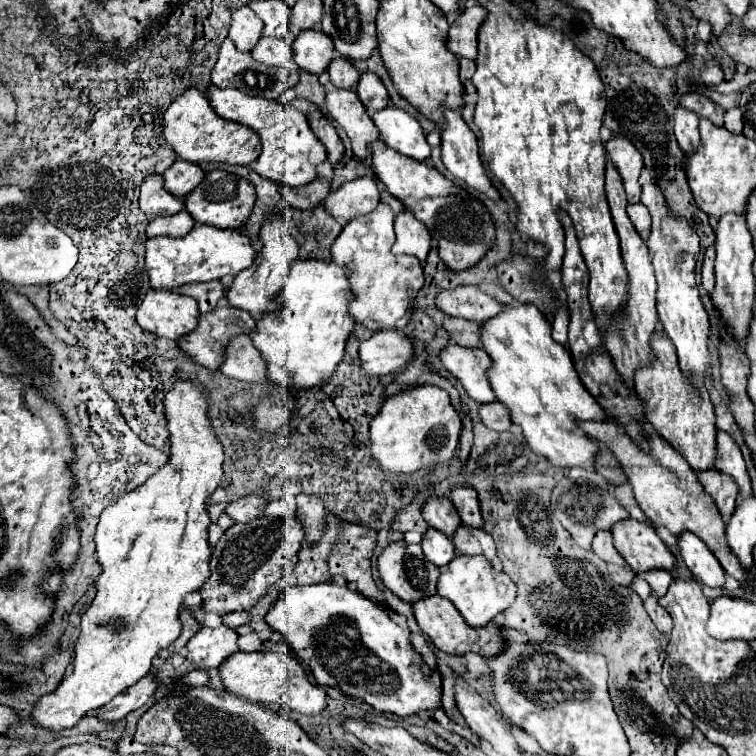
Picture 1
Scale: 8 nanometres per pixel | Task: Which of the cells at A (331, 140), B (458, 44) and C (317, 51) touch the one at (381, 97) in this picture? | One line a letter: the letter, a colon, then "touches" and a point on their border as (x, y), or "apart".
A: apart
B: apart
C: apart

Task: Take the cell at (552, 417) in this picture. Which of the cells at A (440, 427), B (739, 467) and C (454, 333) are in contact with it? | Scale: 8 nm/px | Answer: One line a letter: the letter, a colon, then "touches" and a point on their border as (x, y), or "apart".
A: apart
B: apart
C: touches (479, 335)

